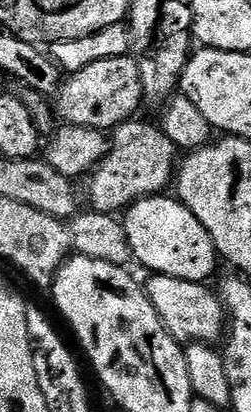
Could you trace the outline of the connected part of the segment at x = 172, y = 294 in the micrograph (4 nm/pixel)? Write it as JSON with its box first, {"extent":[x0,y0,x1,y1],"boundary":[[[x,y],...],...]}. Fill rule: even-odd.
{"extent":[145,277,229,346],"boundary":[[[176,277],[150,278],[145,288],[149,299],[160,316],[161,323],[168,329],[169,335],[182,346],[219,343],[224,340],[229,325],[228,310],[223,308],[223,299],[210,284],[201,281],[186,281]]]}

